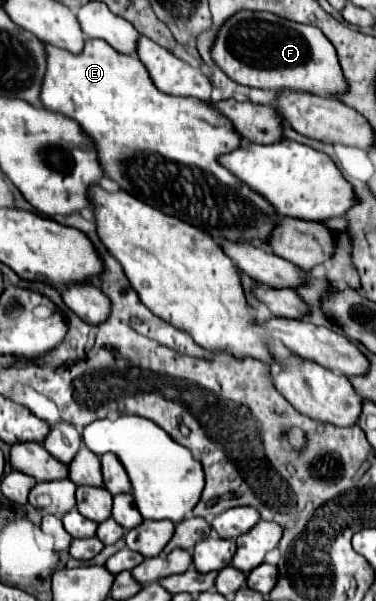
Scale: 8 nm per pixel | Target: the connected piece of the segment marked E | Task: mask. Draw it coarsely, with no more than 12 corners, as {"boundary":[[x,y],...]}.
{"boundary":[[44,45],[42,105],[126,193],[212,237],[276,211],[218,157],[242,141],[138,57]]}

